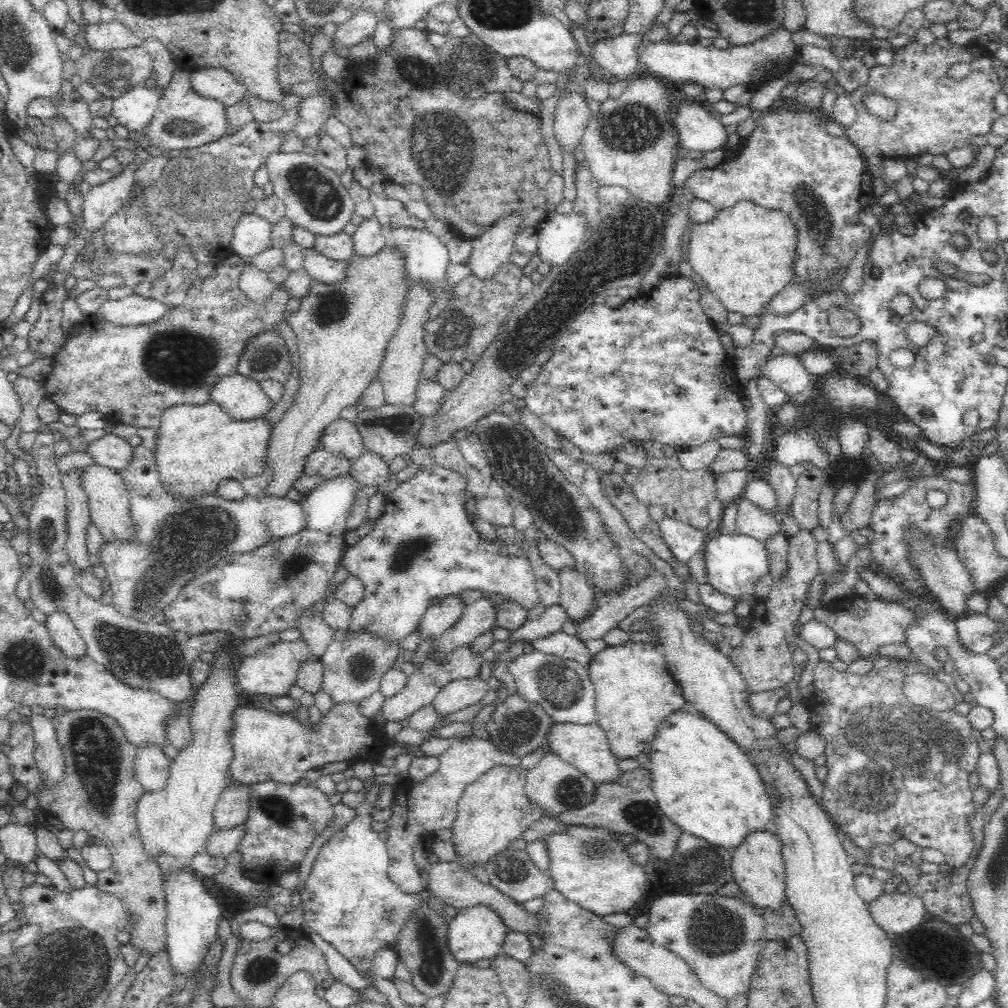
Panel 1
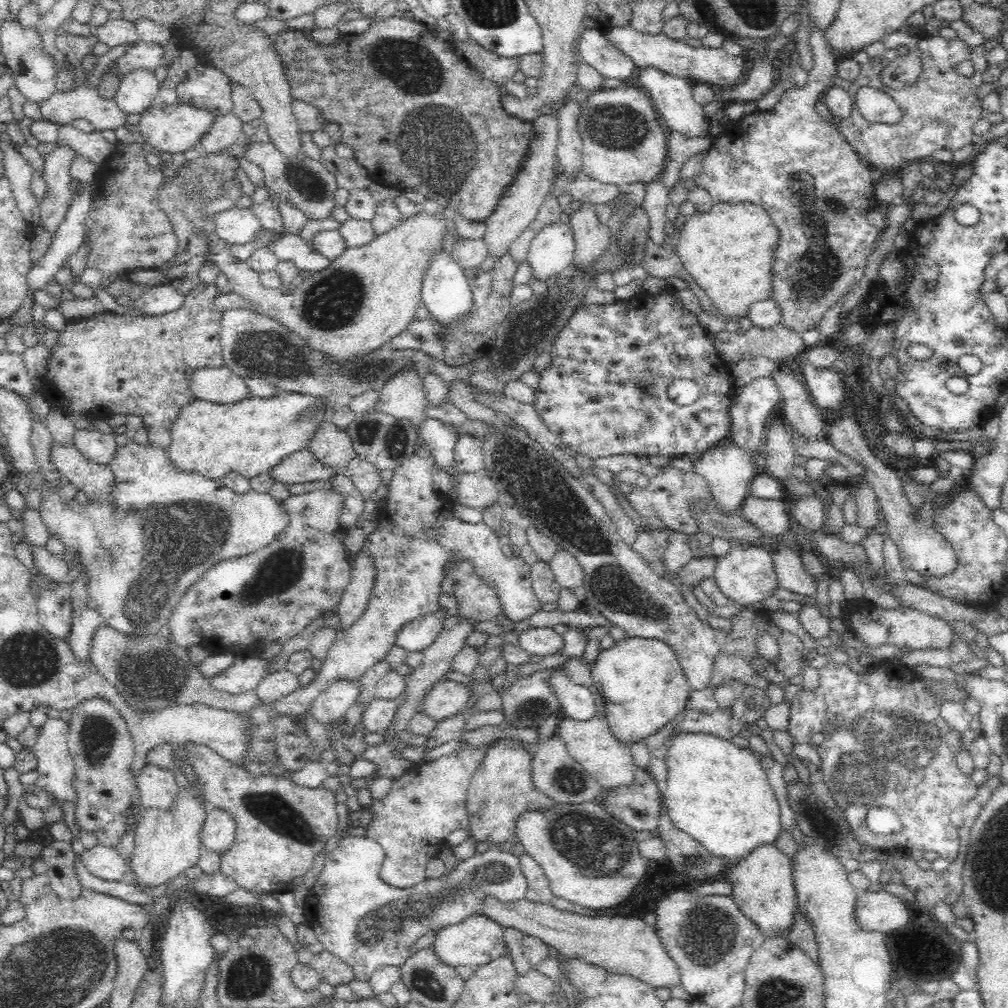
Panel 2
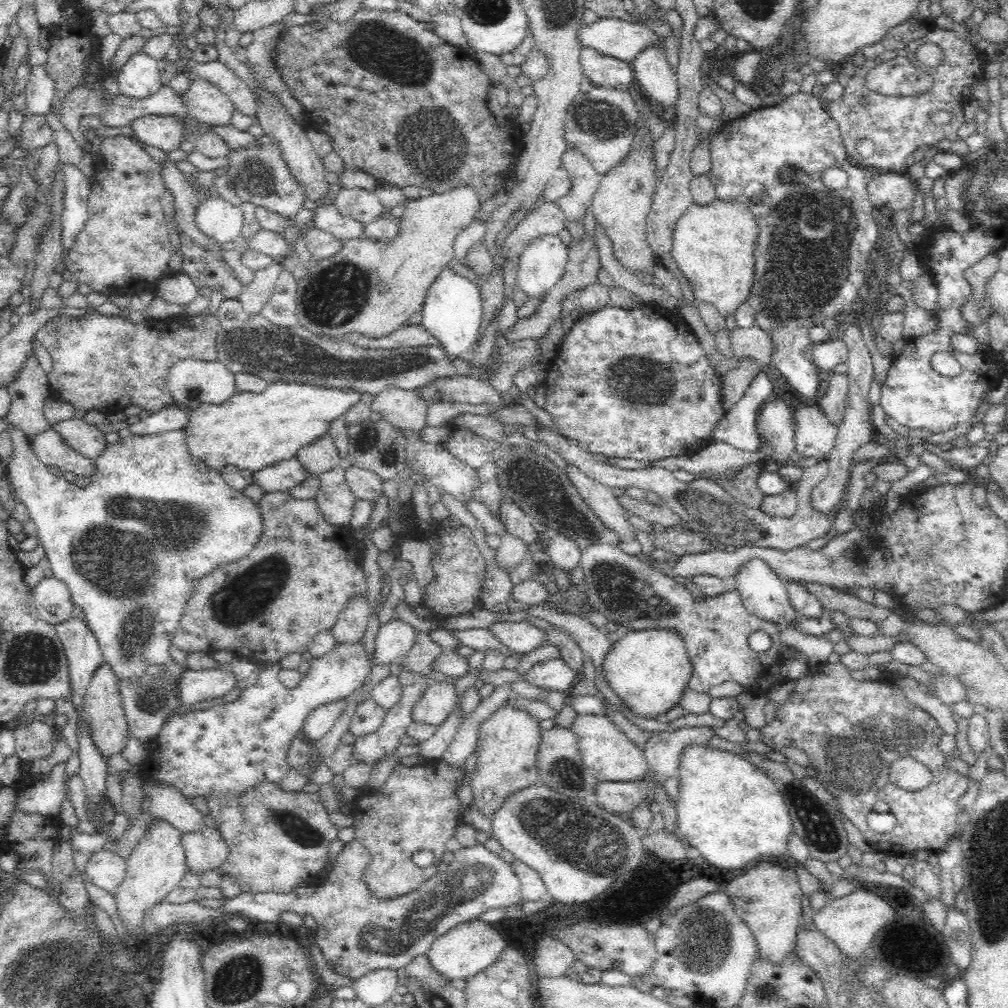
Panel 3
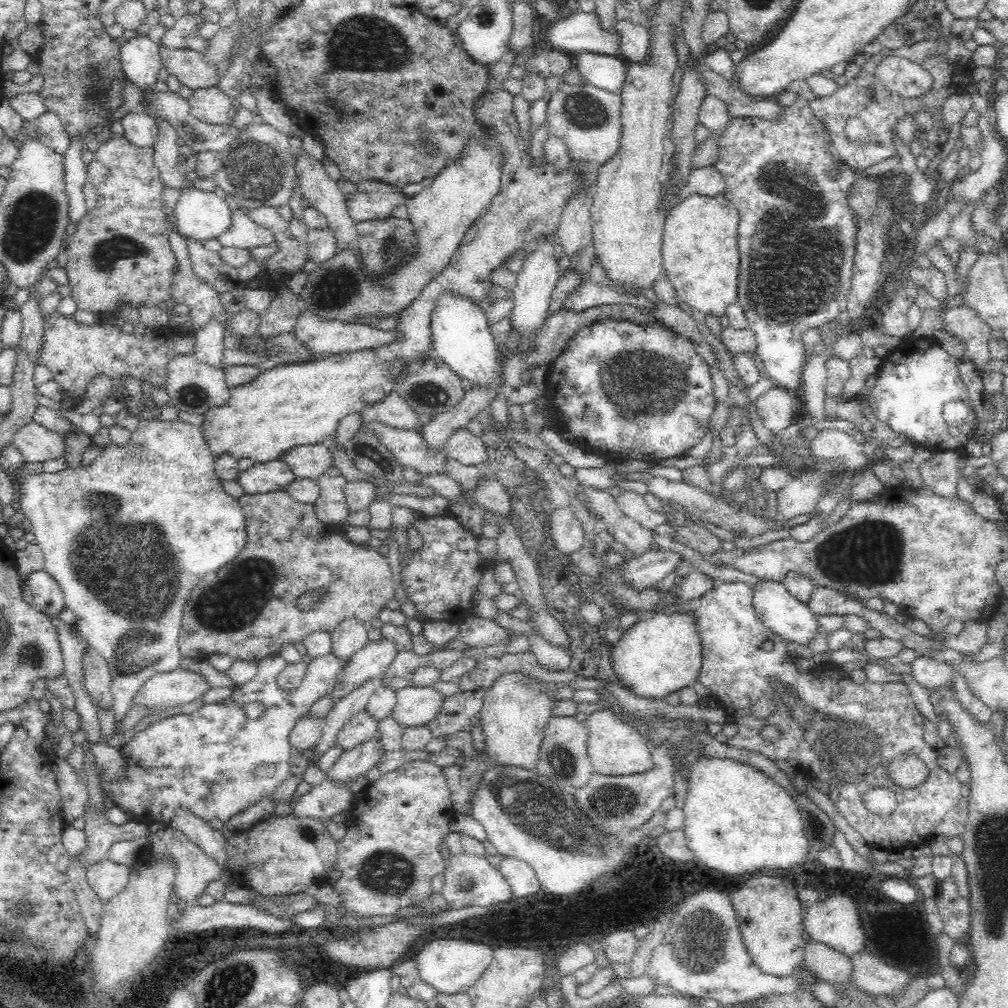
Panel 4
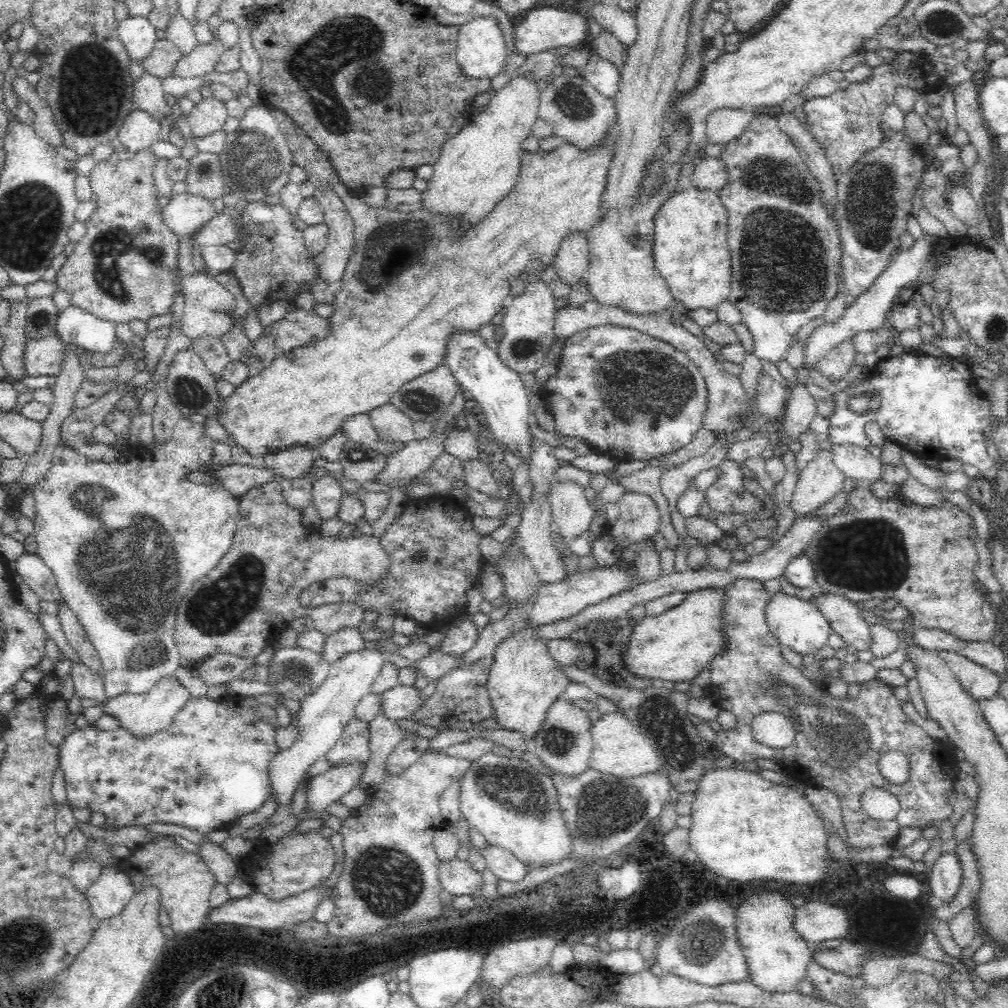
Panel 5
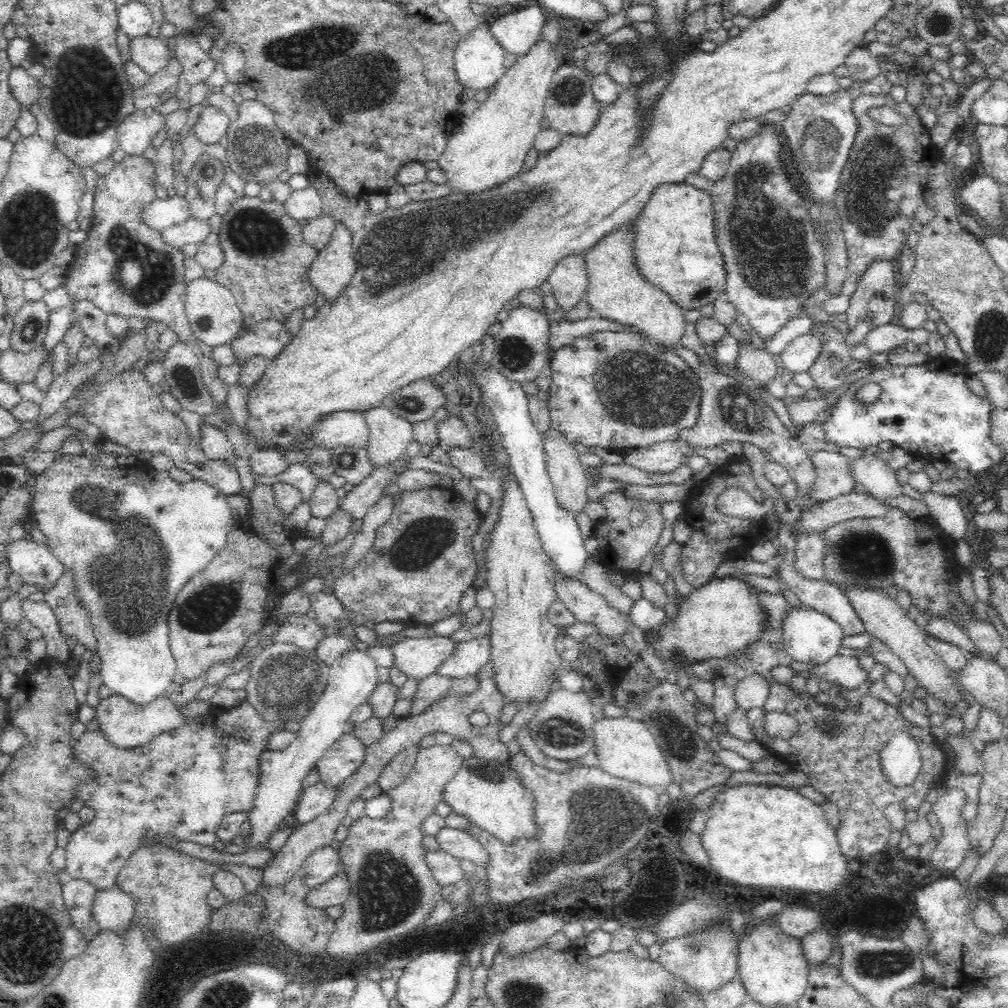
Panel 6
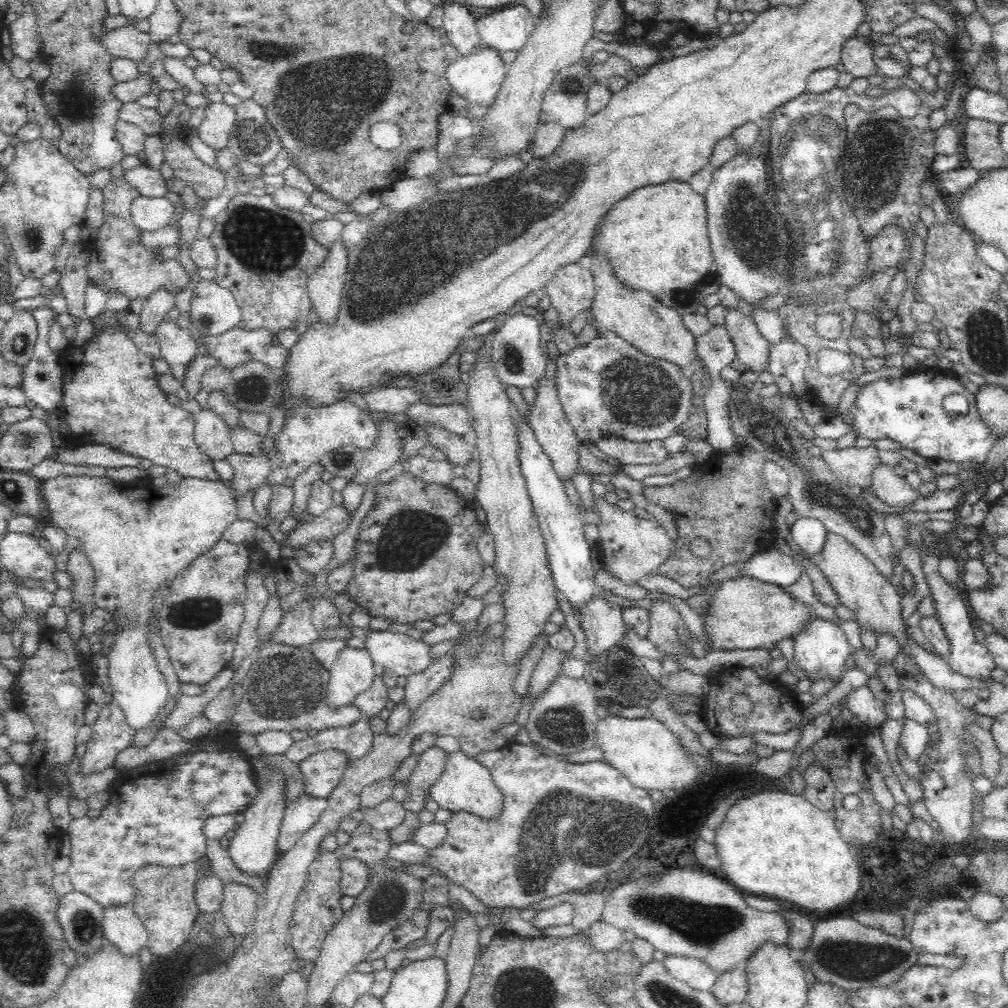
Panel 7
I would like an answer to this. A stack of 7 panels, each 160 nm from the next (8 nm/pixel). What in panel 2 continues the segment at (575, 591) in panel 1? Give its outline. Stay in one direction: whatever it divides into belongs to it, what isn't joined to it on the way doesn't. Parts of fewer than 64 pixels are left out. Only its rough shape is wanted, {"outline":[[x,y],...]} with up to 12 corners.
{"outline":[[560,546],[547,563],[561,588],[581,594],[584,574]]}

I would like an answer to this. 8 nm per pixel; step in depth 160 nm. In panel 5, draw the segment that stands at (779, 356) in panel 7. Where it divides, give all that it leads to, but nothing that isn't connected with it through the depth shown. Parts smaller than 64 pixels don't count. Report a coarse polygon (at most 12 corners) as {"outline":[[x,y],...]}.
{"outline":[[938,237],[898,249],[844,314],[802,340],[803,366],[839,342],[887,324],[901,289],[914,285]]}

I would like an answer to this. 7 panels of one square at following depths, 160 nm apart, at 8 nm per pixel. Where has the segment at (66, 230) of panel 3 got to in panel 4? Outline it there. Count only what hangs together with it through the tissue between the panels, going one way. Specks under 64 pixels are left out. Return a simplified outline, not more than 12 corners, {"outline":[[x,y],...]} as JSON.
{"outline":[[72,140],[64,156],[70,221],[86,211],[87,166],[81,142]]}

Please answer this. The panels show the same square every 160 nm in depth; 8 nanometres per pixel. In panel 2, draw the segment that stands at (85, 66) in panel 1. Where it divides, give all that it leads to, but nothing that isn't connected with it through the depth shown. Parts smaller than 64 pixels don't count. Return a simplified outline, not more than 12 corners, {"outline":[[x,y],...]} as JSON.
{"outline":[[139,41],[116,60],[120,78],[164,64],[164,48]]}

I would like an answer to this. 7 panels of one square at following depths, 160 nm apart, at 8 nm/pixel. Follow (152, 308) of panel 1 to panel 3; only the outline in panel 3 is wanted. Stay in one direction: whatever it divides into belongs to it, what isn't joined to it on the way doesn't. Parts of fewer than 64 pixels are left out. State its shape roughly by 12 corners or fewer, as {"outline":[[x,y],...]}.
{"outline":[[171,273],[153,295],[176,305],[199,296],[189,274]]}

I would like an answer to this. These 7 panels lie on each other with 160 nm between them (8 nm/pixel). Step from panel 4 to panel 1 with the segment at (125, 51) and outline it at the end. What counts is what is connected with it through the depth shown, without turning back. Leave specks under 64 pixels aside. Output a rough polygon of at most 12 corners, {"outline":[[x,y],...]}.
{"outline":[[138,84],[113,100],[113,114],[142,142],[156,112],[154,89]]}

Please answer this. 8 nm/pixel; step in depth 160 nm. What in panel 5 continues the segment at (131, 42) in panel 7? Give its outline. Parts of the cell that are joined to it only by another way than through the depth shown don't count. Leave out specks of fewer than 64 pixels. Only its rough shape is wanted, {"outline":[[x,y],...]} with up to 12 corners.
{"outline":[[157,39],[142,61],[146,73],[166,79],[182,52]]}

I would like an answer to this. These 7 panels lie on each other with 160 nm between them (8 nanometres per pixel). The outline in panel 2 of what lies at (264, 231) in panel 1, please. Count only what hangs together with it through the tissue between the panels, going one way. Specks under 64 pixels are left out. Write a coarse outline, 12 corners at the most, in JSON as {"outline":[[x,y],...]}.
{"outline":[[251,207],[212,214],[214,234],[230,245],[253,242],[260,221]]}

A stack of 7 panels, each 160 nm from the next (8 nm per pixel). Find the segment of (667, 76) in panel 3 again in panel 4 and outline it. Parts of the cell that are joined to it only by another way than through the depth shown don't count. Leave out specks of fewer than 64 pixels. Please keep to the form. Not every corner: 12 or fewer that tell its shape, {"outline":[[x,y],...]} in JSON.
{"outline":[[628,20],[614,24],[620,53],[630,62],[649,58],[647,28]]}

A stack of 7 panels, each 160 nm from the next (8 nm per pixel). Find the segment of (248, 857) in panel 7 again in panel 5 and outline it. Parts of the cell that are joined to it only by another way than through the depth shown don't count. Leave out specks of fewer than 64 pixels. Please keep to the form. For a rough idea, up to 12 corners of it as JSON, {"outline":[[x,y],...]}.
{"outline":[[345,654],[301,700],[298,736],[269,763],[270,799],[290,805],[339,741],[384,664]]}

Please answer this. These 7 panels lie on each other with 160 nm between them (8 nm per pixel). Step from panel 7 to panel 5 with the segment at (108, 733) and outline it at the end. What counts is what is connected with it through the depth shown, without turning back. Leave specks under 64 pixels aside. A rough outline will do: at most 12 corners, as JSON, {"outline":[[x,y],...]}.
{"outline":[[173,676],[107,698],[104,714],[136,737],[168,728],[190,693]]}

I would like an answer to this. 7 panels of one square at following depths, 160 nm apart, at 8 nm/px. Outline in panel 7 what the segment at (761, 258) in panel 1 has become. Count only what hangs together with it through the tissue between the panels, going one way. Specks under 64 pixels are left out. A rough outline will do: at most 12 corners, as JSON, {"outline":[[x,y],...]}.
{"outline":[[636,188],[590,238],[623,286],[681,315],[722,285],[705,197]]}

